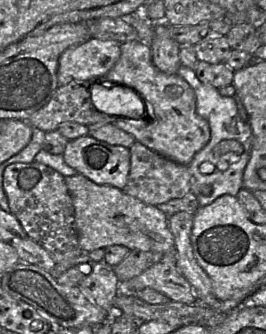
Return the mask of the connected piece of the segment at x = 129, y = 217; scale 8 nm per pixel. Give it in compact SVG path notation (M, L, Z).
M80 173L66 176L65 183L73 201L78 241L84 253L112 245L162 254L174 251L168 216L157 206L146 204L112 185L99 185Z

